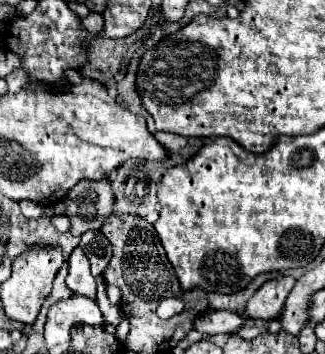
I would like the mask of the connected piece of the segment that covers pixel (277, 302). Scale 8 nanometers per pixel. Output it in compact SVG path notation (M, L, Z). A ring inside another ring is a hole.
M279 276L279 278L267 280L247 302L245 314L253 320L275 318L281 312L281 308L285 306L285 298L289 296L293 284L295 284L295 278L291 278L291 276Z

